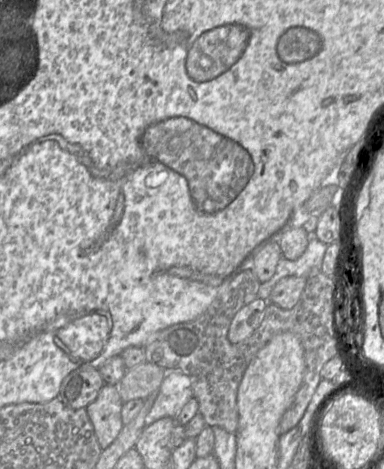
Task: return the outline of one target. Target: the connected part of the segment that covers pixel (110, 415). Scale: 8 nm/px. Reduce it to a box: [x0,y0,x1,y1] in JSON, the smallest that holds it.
[86,383,124,450]

